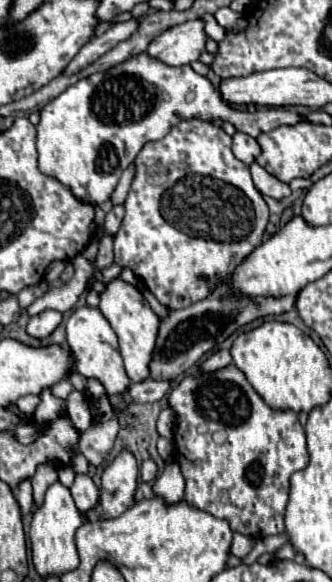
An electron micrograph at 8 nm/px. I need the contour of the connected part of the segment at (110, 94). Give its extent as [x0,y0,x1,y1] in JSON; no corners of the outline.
[38,52,302,206]

